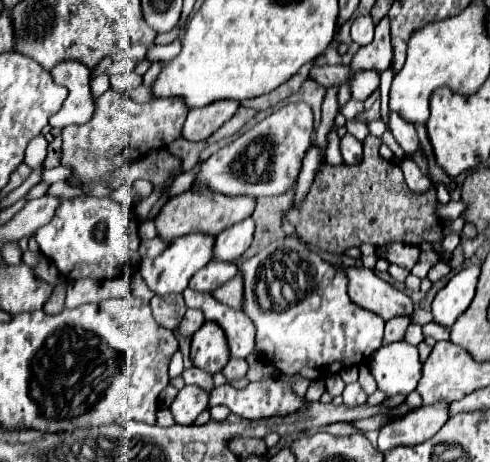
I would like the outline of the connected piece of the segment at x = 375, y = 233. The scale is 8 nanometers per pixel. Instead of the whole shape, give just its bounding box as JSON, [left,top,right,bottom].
[283,136,441,254]

